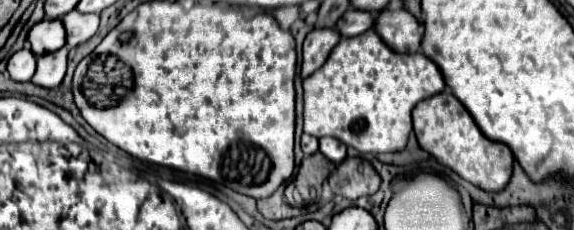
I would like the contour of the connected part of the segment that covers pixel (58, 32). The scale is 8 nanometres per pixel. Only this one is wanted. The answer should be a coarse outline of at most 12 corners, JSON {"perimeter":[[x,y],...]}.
{"perimeter":[[44,19],[28,33],[34,55],[66,43],[60,19]]}

